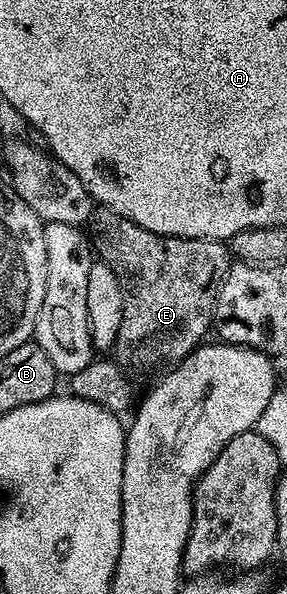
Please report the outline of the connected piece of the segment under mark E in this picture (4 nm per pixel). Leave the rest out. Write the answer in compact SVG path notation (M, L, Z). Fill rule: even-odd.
M99 207L91 216L89 238L94 254L118 273L123 286L123 320L119 340L113 348L120 364L128 368L147 367L151 358L159 359L174 347L194 349L208 338L215 318L215 302L233 262L226 242L217 239L178 239L149 233L149 229L141 229L141 225L121 217L121 213L113 213L108 207Z

